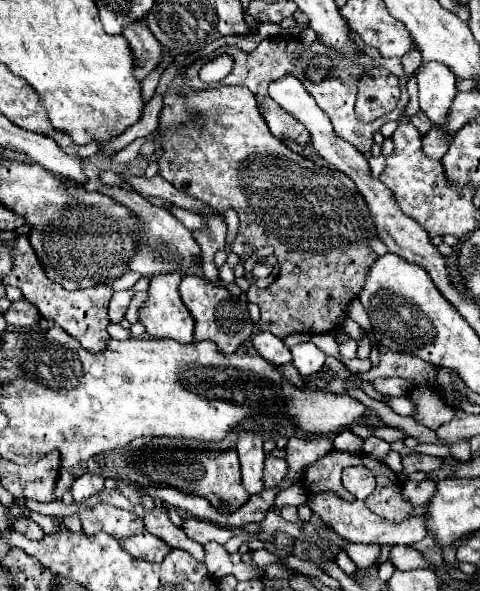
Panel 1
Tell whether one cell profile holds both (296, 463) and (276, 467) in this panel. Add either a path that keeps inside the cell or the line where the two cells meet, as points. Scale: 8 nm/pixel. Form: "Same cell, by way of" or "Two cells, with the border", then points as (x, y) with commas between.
Two cells, with the border (278, 488), (279, 485), (283, 483), (285, 479), (287, 479), (288, 475), (288, 463), (285, 459)

